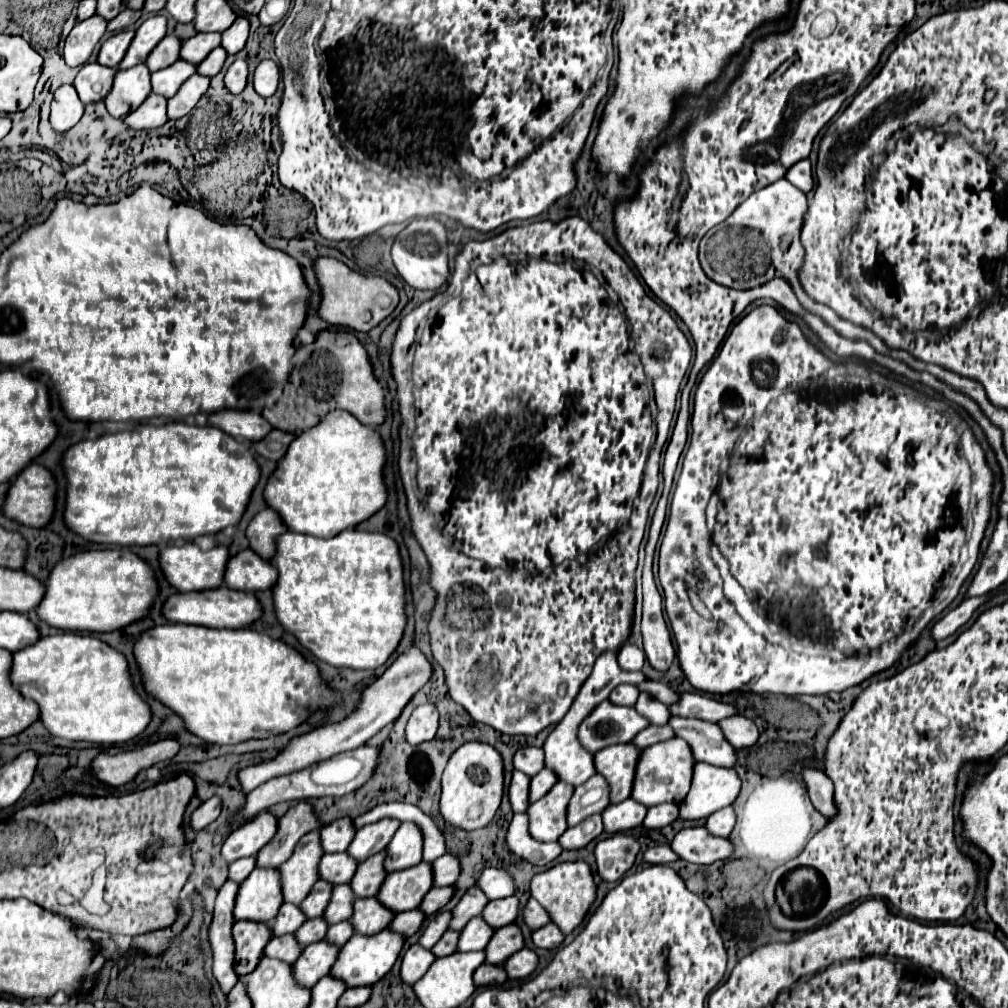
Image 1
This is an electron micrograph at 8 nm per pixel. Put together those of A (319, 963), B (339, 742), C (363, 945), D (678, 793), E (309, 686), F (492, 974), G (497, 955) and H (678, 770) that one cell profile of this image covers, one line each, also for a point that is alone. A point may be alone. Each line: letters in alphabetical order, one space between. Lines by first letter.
A
B
C
D H
E
F
G

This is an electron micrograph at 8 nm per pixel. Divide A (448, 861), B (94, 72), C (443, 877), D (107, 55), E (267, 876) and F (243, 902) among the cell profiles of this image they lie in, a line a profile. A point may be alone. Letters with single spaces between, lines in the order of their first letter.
A C
B
D
E F

